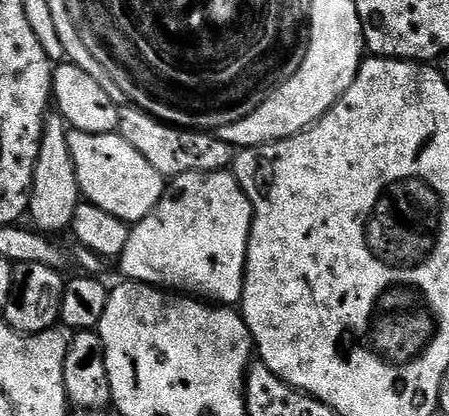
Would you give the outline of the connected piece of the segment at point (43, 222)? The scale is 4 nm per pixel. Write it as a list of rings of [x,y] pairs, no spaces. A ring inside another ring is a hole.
[[[58,114],[48,115],[43,122],[43,139],[39,142],[39,153],[35,173],[31,179],[30,223],[44,234],[55,234],[61,228],[70,229],[73,214],[81,203],[77,182],[77,170],[73,166],[73,154],[69,150],[68,125]],[[35,223],[35,224],[34,224]]]

